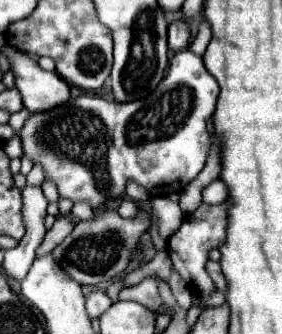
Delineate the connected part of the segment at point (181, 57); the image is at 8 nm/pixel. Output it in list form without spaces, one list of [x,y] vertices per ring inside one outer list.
[[[181,50],[171,60],[159,88],[145,100],[119,104],[113,100],[107,102],[99,96],[81,94],[71,98],[67,104],[55,106],[53,110],[29,114],[21,130],[23,154],[33,164],[43,166],[45,178],[57,186],[61,198],[69,198],[71,202],[87,202],[91,208],[103,206],[109,198],[121,198],[127,182],[137,182],[147,190],[157,190],[161,184],[177,184],[177,192],[181,192],[203,170],[207,160],[207,152],[211,148],[207,120],[215,112],[217,96],[217,80],[205,70],[203,58],[191,50]]]

